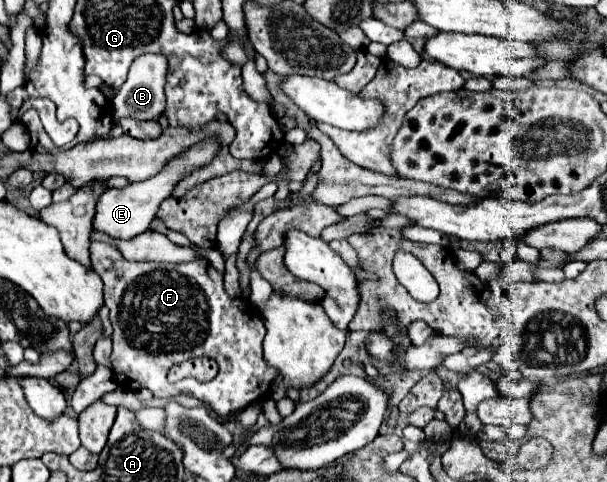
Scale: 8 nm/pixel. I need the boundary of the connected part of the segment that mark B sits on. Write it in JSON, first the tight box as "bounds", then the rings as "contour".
{"bounds":[112,55,168,119],"contour":[[[140,55],[128,71],[126,83],[116,91],[112,101],[114,117],[134,117],[134,119],[156,119],[166,107],[166,73],[168,73],[168,59],[164,55]]]}

